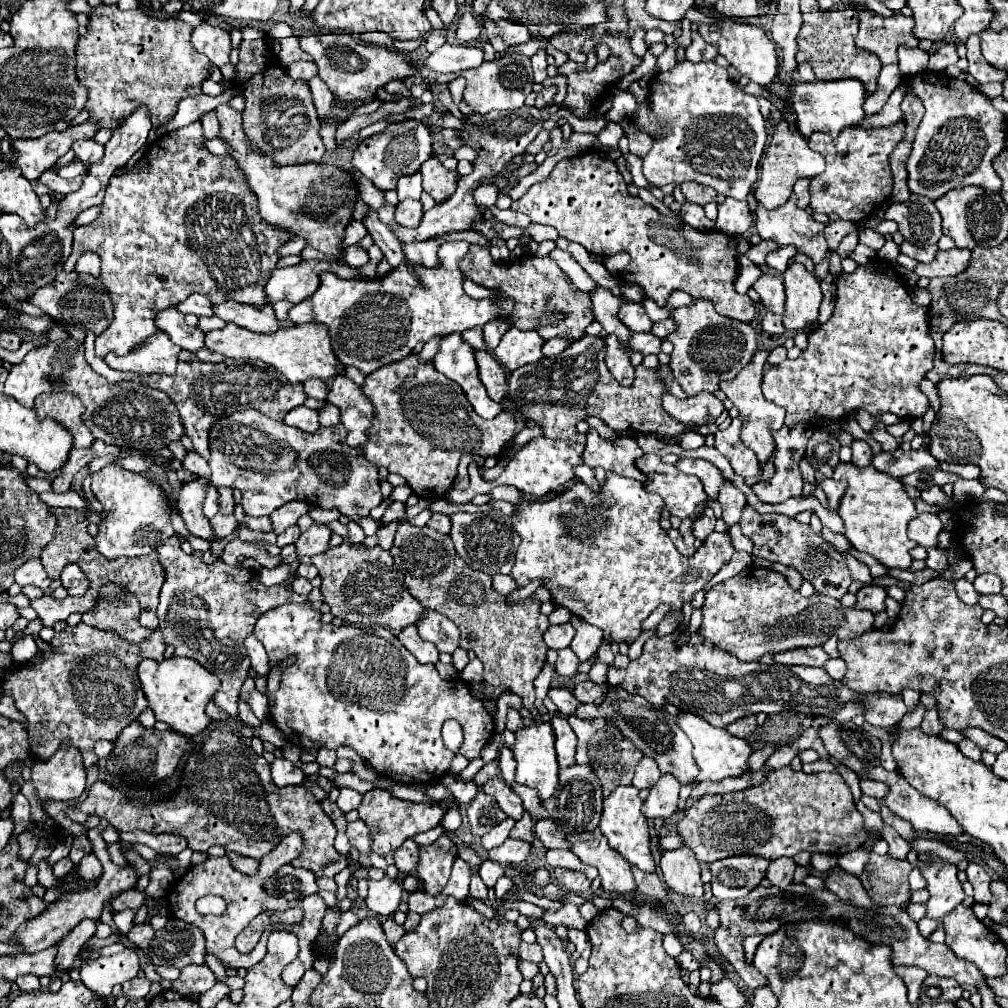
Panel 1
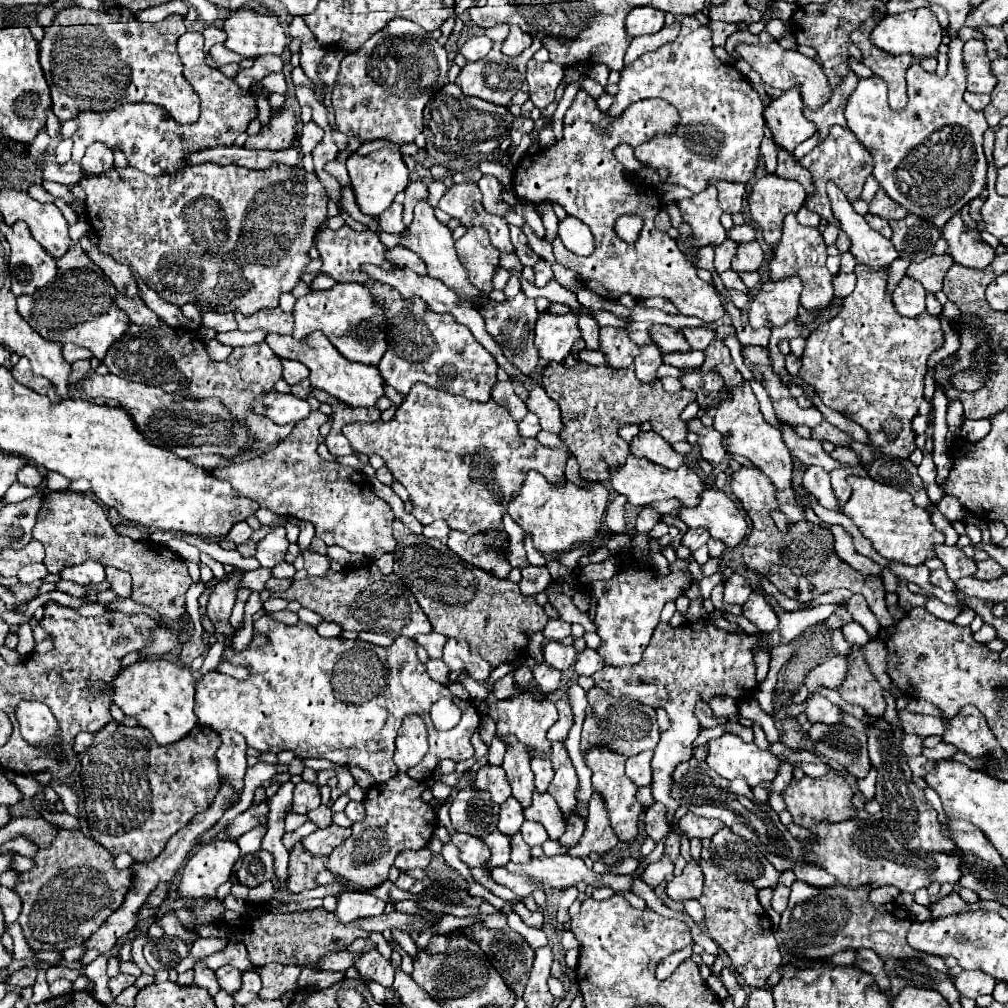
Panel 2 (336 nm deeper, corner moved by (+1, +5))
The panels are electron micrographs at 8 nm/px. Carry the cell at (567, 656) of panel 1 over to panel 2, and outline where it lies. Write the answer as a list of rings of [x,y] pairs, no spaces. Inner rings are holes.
[[[557,640],[545,646],[545,662],[557,670],[567,670],[575,662],[575,656],[577,652],[573,646],[563,646]]]

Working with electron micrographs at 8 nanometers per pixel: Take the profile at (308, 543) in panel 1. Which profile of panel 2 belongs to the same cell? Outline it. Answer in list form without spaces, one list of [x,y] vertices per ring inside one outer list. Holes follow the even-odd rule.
[[[307,548],[303,552],[303,558],[305,558],[305,570],[309,576],[323,576],[329,570],[329,558],[327,556],[321,556],[321,554]]]

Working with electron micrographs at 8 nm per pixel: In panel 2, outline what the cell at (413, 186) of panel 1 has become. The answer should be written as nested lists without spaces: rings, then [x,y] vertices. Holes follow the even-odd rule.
[[[411,182],[407,188],[405,188],[405,208],[409,206],[409,212],[405,212],[405,216],[409,214],[411,216],[411,208],[415,204],[415,200],[419,198],[425,198],[427,196],[427,186],[423,182]]]

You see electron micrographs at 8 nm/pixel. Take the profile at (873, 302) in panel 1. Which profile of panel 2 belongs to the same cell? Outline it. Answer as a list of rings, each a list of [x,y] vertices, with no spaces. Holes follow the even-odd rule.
[[[865,264],[855,266],[857,286],[847,298],[843,298],[841,312],[809,334],[805,352],[801,356],[799,378],[813,384],[819,398],[823,402],[831,402],[833,410],[861,410],[861,426],[869,432],[871,446],[883,448],[883,452],[891,456],[909,458],[909,454],[915,450],[915,432],[911,428],[911,420],[924,397],[927,360],[943,346],[943,330],[939,316],[923,312],[915,318],[907,318],[895,310],[891,294],[887,292],[887,270],[889,266],[885,270]]]

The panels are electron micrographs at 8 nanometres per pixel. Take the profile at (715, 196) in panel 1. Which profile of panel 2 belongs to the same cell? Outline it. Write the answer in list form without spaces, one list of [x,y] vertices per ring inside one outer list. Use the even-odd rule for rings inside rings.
[[[707,186],[703,192],[679,200],[677,206],[683,214],[683,220],[691,226],[699,246],[721,244],[727,238],[725,228],[721,226],[719,220],[723,210],[719,210],[715,186]]]

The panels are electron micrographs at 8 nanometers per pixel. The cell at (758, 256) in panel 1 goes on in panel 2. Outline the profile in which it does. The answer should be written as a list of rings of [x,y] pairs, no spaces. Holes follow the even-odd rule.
[[[727,238],[723,244],[715,246],[715,270],[721,274],[723,270],[731,268],[731,260],[737,254],[737,242]]]

